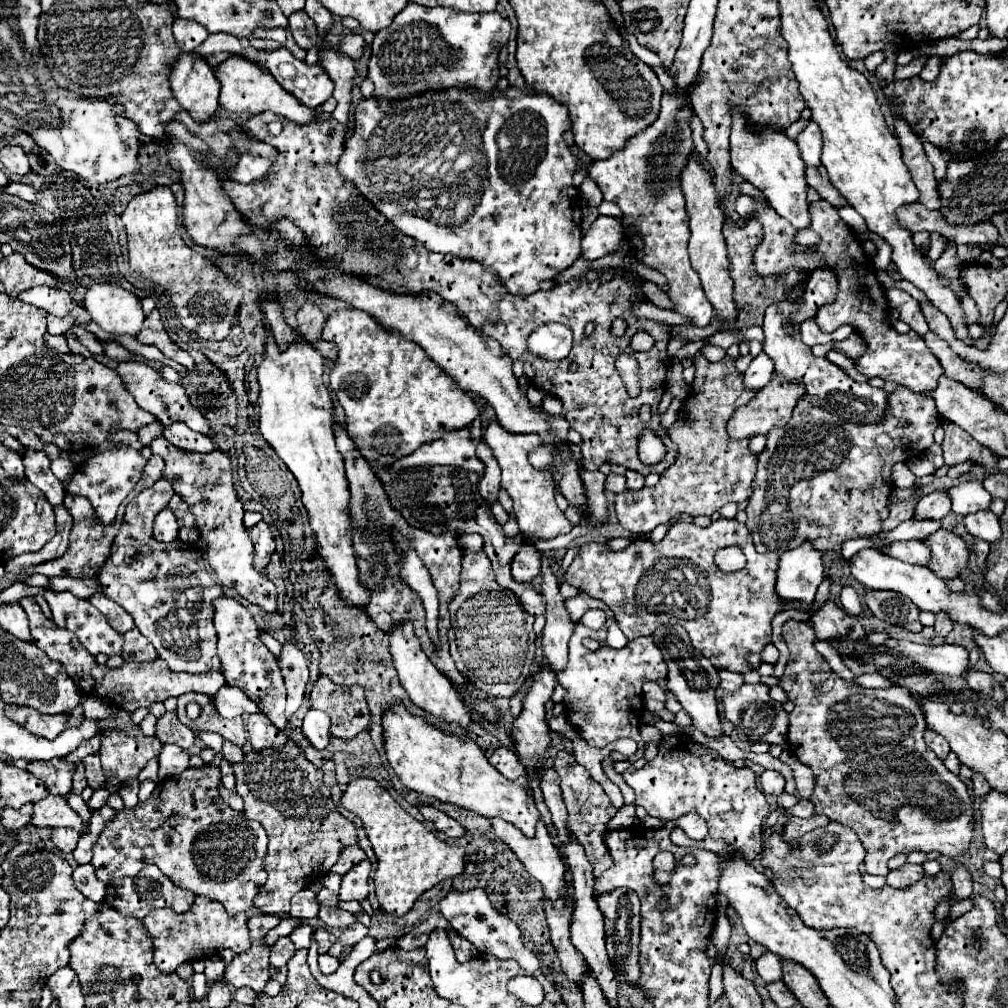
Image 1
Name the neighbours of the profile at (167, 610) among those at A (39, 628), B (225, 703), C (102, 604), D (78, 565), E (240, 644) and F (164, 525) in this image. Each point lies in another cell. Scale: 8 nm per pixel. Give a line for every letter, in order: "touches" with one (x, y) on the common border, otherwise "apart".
A: touches (185, 671)
B: apart
C: touches (120, 606)
D: touches (110, 551)
E: touches (216, 632)
F: touches (153, 526)

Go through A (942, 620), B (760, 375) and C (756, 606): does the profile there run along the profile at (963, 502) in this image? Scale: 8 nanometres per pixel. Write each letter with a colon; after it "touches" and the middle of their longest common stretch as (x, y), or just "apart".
A: apart
B: apart
C: apart

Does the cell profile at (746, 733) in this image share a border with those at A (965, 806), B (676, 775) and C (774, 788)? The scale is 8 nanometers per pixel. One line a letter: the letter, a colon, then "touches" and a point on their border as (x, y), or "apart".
A: touches (787, 731)
B: apart
C: apart

